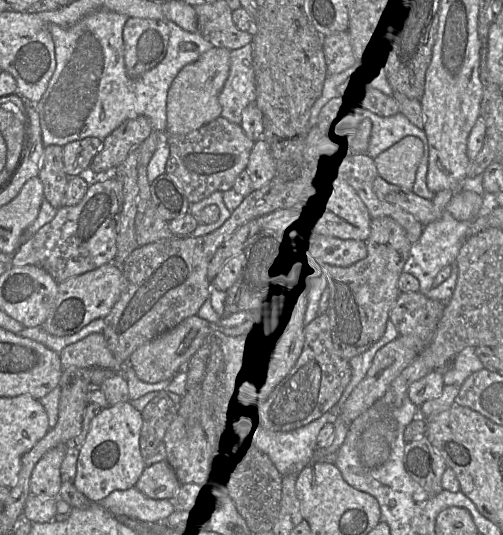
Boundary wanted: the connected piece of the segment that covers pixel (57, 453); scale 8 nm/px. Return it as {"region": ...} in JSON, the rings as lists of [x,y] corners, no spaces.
{"region":[[[61,444],[46,452],[35,465],[30,479],[30,492],[38,496],[58,497],[61,487],[60,466],[68,444]]]}

